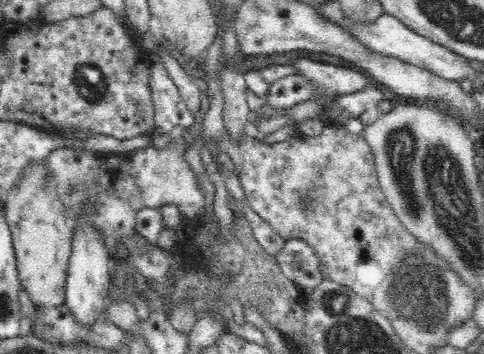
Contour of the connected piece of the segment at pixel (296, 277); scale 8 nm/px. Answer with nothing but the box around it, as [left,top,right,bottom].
[275,239,322,296]

